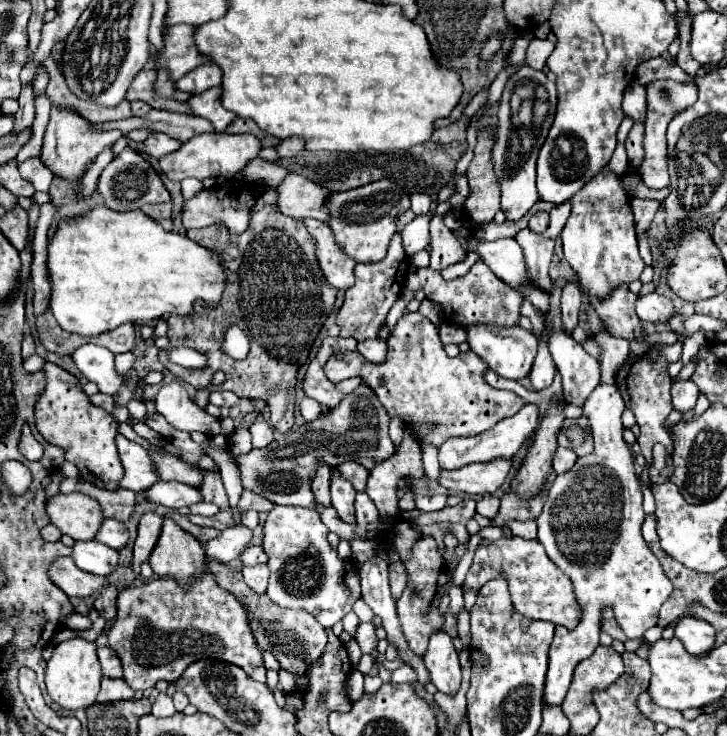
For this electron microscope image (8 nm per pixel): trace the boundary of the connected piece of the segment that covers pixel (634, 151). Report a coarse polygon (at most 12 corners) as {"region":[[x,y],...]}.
{"region":[[634,123],[626,139],[628,159],[644,159],[644,123]]}

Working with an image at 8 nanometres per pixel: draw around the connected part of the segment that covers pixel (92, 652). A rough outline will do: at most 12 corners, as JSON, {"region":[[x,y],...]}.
{"region":[[94,643],[54,647],[48,695],[64,709],[94,705],[100,671]]}

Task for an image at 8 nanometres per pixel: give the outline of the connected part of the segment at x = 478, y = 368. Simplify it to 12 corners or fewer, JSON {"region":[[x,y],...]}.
{"region":[[422,317],[384,363],[336,353],[420,445],[474,437],[526,403],[484,381],[476,353],[448,357]]}

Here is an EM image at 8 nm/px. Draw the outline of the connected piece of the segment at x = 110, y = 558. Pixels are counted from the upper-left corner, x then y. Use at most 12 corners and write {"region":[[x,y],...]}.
{"region":[[76,541],[72,559],[82,571],[106,577],[118,551],[100,541]]}

